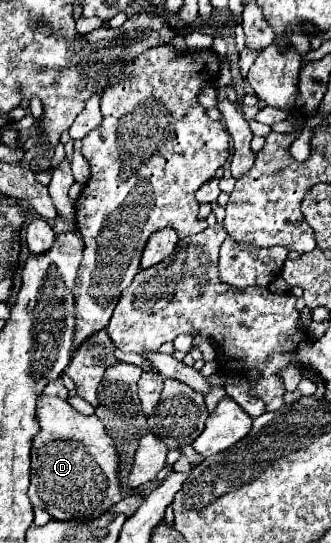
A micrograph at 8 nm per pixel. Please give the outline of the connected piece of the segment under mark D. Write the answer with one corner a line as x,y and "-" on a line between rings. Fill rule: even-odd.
39,395
35,413
41,431
31,445
31,485
33,507
45,509
59,521
83,521
103,515
123,499
115,443
107,437
97,415
83,415
65,399

